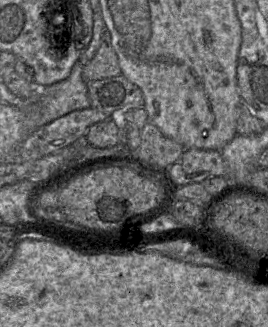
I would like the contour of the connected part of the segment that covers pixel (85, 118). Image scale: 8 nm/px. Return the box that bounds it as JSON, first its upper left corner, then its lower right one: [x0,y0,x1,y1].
[18,107,111,161]

